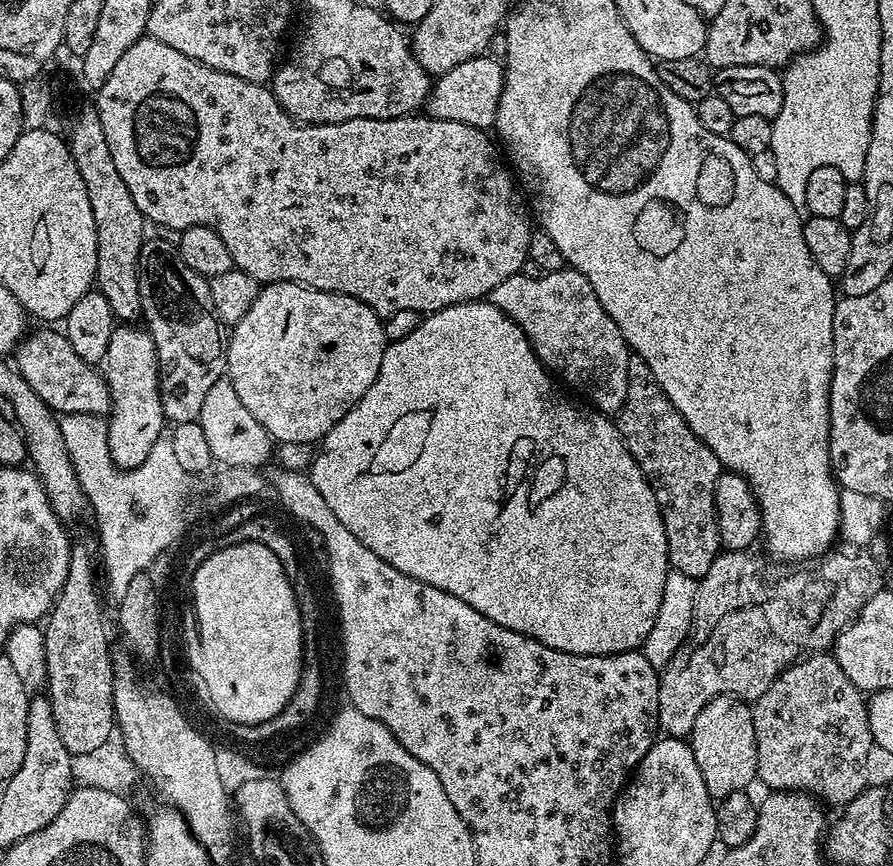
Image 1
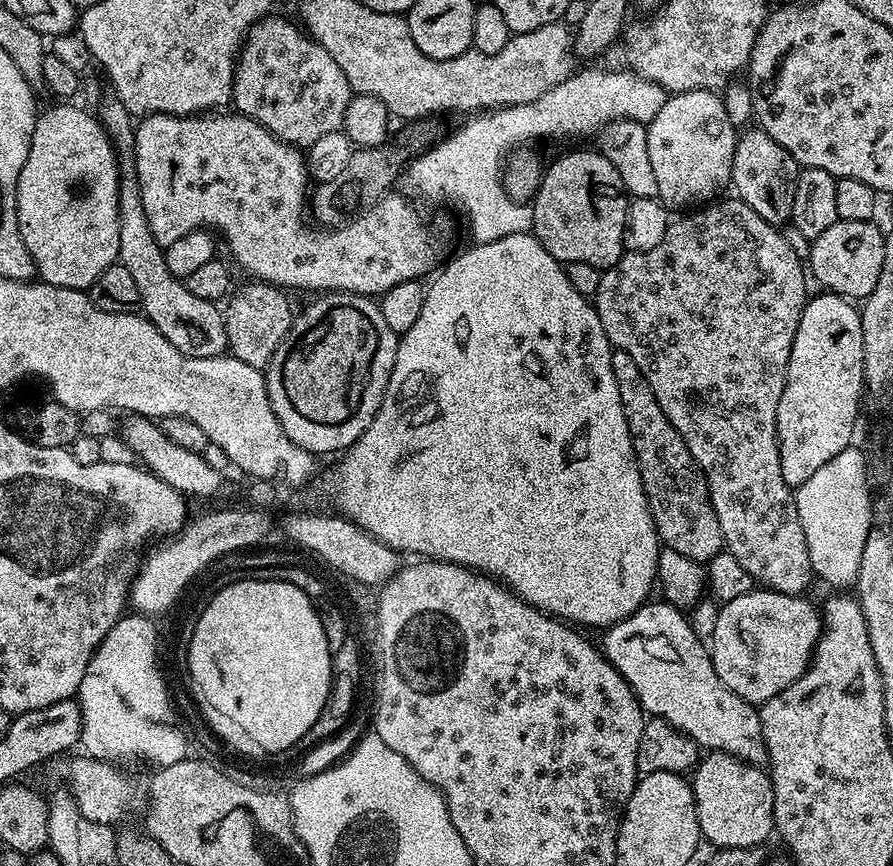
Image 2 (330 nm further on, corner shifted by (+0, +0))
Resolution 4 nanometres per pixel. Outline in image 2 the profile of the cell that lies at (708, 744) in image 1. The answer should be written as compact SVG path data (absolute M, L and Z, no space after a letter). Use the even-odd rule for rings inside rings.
M712 750L697 763L690 783L696 803L700 835L707 843L708 840L712 843L713 849L763 845L764 839L770 834L773 835L774 790L772 789L771 775L763 767L749 764L748 761L740 760L736 756L731 756L725 752Z

